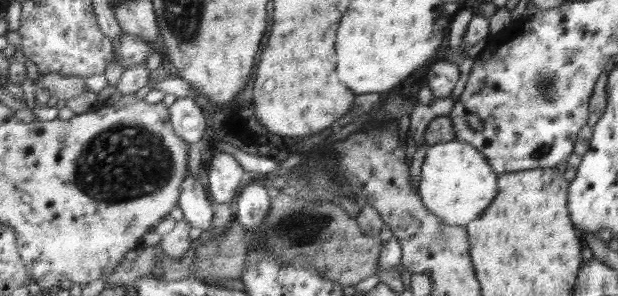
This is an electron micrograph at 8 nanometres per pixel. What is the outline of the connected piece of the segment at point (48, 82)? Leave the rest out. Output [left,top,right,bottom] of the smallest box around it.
[35,73,88,99]

